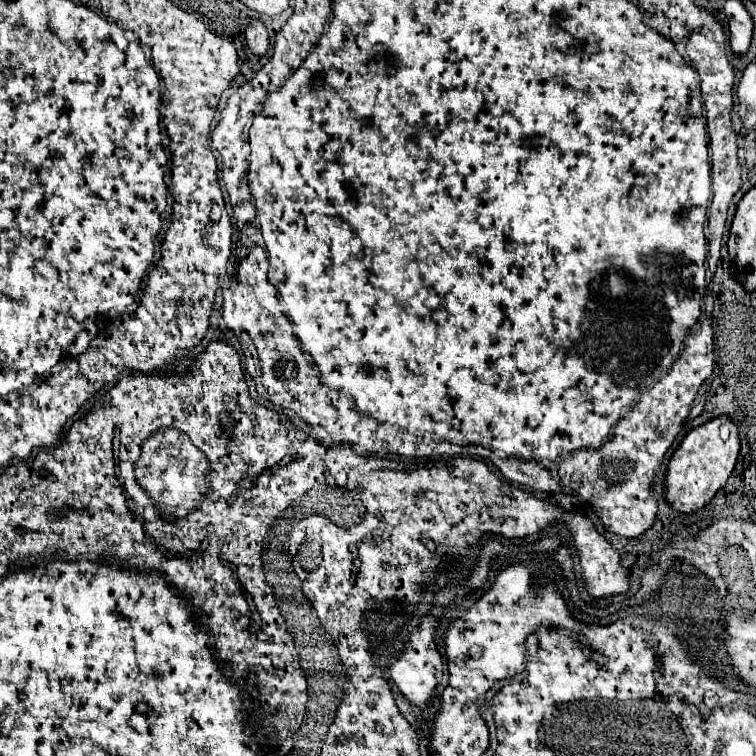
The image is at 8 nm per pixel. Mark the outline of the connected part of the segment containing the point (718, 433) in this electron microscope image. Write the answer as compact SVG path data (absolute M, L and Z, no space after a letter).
M715 416L713 420L693 428L673 452L669 460L669 472L665 478L665 498L679 512L695 512L711 502L717 490L727 482L739 456L739 430L737 424L727 416Z

